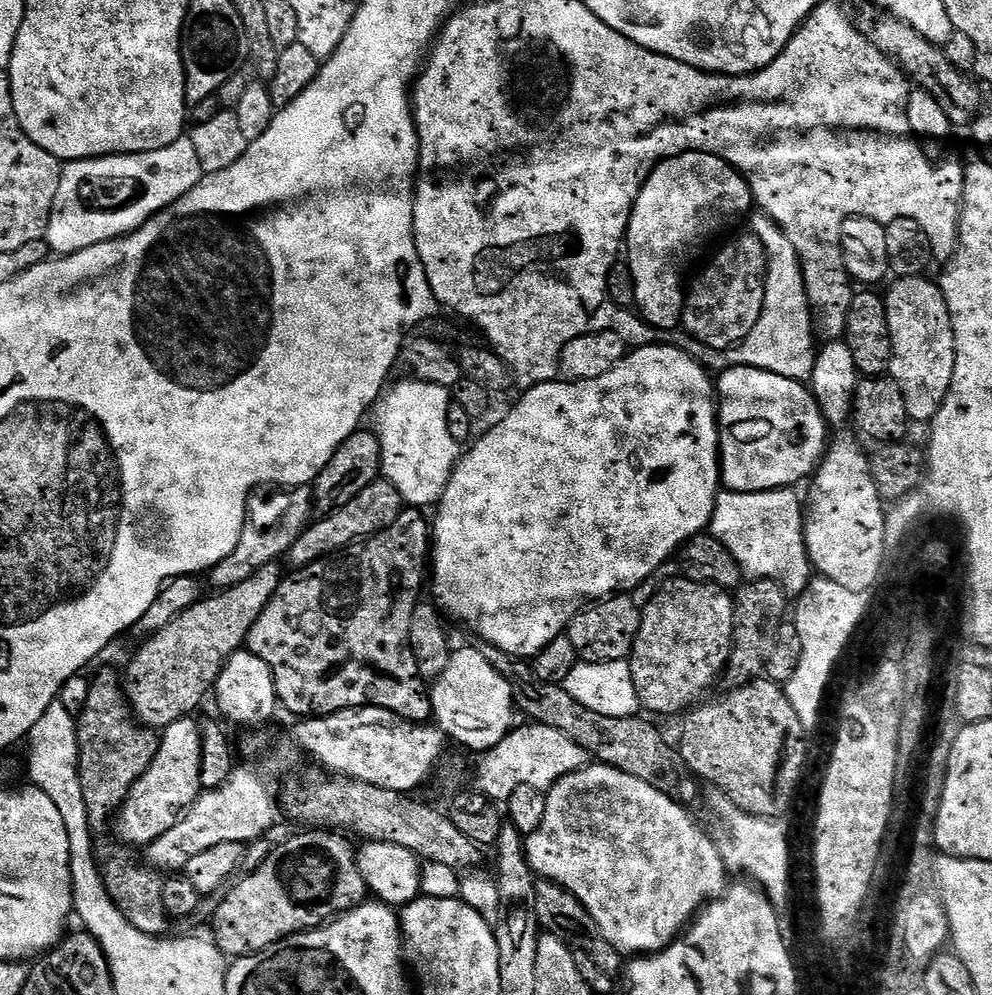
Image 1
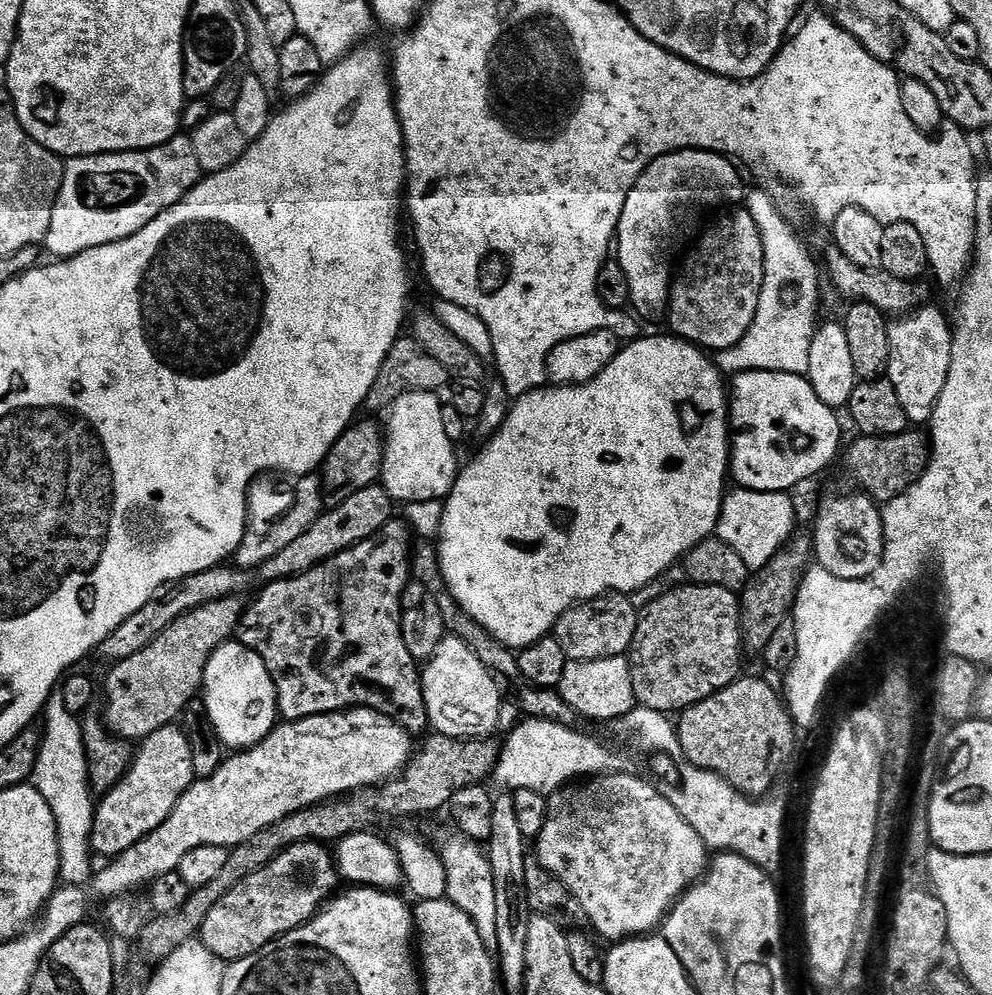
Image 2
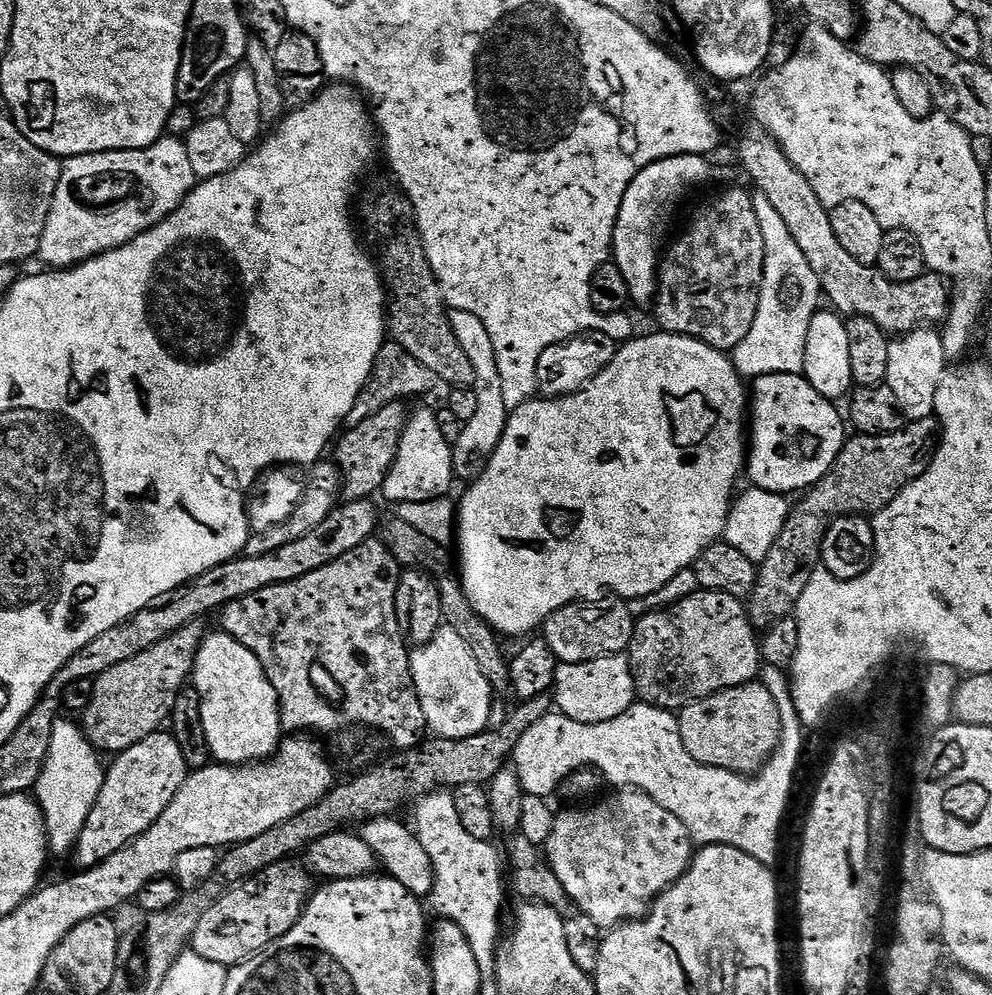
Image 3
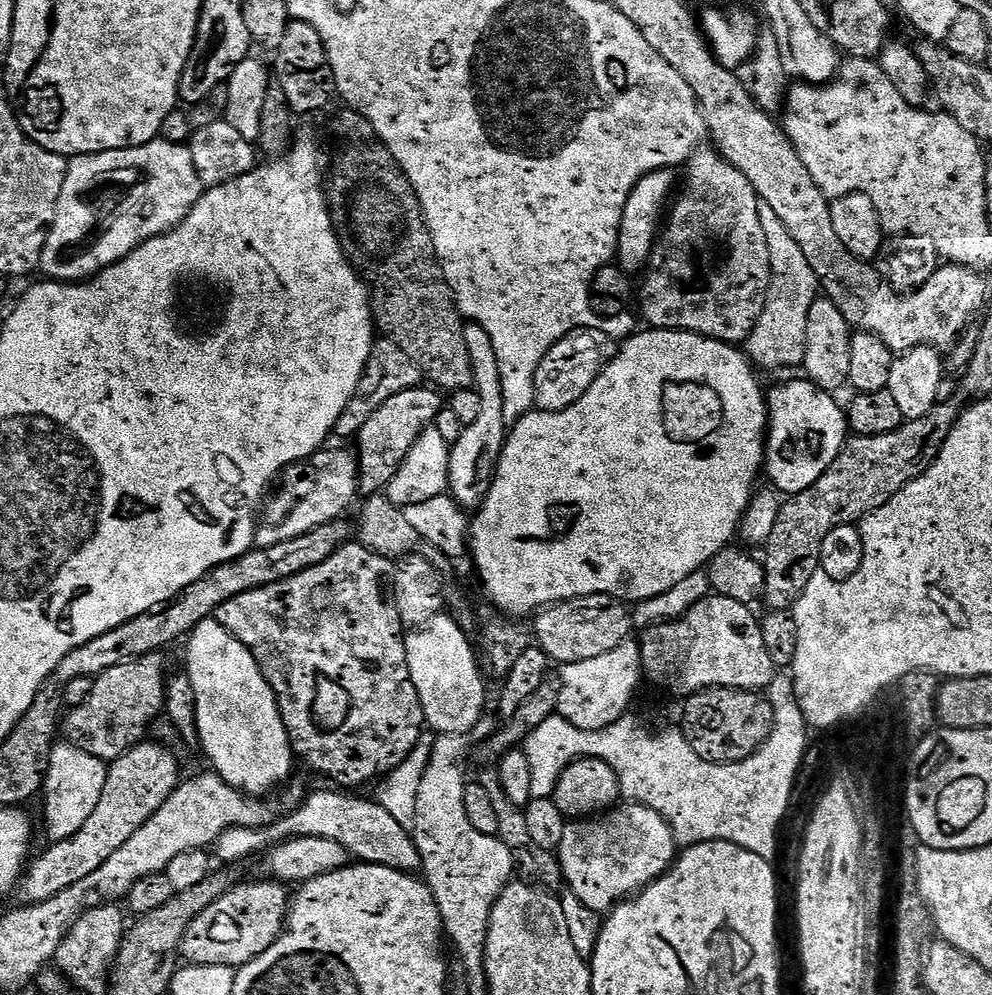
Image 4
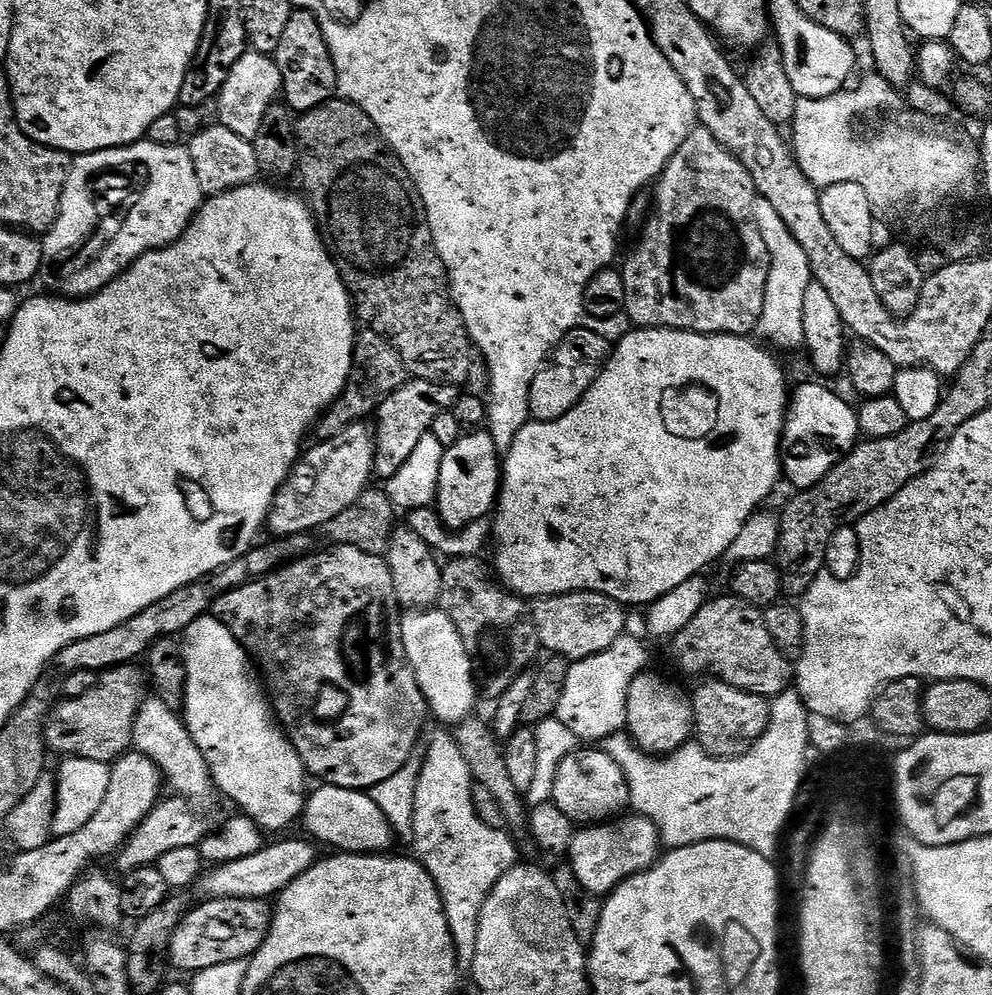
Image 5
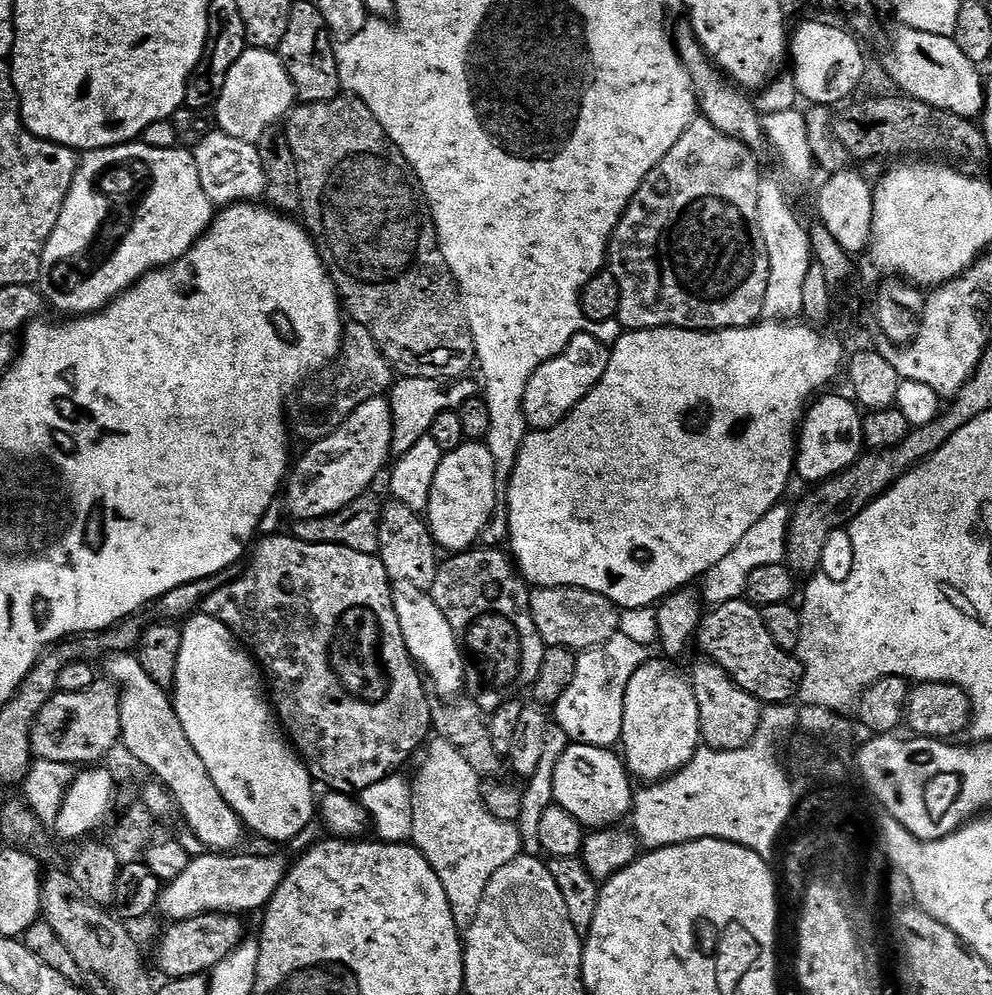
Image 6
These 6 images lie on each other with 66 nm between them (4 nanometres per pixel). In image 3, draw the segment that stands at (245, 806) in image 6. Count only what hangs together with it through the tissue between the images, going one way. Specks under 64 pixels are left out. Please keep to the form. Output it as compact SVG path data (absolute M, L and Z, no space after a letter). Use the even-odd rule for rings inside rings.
M223 630L205 635L196 655L194 686L202 698L202 726L206 726L206 740L210 742L213 761L243 766L263 762L276 754L282 739L280 722L280 700L276 696L270 678L265 674L262 662L242 642Z

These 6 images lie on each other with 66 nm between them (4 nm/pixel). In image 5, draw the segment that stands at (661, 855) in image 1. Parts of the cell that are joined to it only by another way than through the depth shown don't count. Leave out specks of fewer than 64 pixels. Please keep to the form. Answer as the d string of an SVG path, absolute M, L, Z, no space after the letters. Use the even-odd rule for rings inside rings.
M624 814L603 824L581 827L570 842L566 857L574 874L591 896L607 897L619 884L651 868L662 855L660 832L645 816Z

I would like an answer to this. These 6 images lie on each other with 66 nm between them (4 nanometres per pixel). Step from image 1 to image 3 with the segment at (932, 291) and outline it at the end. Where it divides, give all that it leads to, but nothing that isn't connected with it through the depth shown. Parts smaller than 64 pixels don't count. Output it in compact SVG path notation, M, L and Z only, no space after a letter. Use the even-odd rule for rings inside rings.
M921 326L895 337L890 343L890 370L887 383L898 398L905 417L915 422L935 413L934 394L938 394L938 382L942 382L946 361L942 350L942 335L935 327Z

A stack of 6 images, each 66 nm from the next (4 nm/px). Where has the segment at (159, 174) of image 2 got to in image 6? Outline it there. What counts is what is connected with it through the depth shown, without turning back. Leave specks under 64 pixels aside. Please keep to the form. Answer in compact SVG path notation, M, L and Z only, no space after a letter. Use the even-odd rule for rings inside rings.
M143 142L120 144L116 148L100 148L98 151L85 155L80 161L80 169L76 171L74 182L70 186L70 194L62 206L62 214L58 218L58 226L54 226L54 234L46 242L46 250L42 254L40 263L40 278L38 287L41 296L49 305L52 304L60 312L68 312L69 317L79 318L91 316L93 312L101 310L116 297L121 296L127 288L132 287L153 268L162 268L165 264L172 264L178 258L182 258L196 244L196 241L204 235L212 226L214 205L210 198L206 198L206 190L202 190L202 178L198 178L198 166L196 157L189 149L177 146L170 150L154 150Z

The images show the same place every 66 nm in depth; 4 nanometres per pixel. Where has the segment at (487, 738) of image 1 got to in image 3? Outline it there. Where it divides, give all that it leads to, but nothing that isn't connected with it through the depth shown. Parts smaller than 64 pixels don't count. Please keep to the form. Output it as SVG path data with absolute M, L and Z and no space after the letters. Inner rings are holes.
M443 627L428 644L419 645L411 653L412 686L422 702L428 728L446 740L470 738L489 727L492 716L492 683L482 674L474 650L450 627Z

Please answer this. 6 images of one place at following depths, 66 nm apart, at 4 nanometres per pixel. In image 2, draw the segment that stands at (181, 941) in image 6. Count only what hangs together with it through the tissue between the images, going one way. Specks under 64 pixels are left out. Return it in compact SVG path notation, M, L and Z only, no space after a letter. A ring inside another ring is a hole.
M306 842L290 846L274 862L262 866L258 874L250 874L202 922L199 943L225 962L241 960L295 928L307 924L321 907L337 895L342 877L334 856L323 844ZM337 887L337 888L336 888Z

